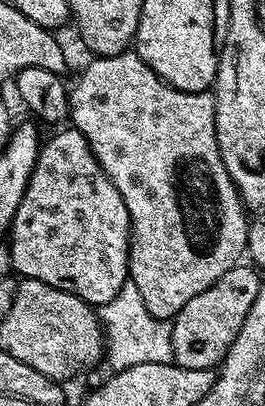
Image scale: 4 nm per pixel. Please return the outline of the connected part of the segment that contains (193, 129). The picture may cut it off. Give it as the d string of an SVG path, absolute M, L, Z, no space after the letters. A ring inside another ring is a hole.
M128 50L116 56L95 56L92 64L79 76L79 81L73 84L69 92L69 120L70 123L87 139L87 145L97 158L97 162L105 170L105 174L117 186L125 206L129 210L131 219L131 245L127 270L130 283L137 286L141 298L153 318L171 320L189 302L189 298L197 298L201 290L209 290L225 270L229 270L237 263L247 250L247 226L249 212L245 207L239 191L235 188L233 178L229 178L229 170L225 170L225 162L217 146L217 130L215 129L215 98L210 91L182 92L171 84L163 81L149 65L137 55L134 50Z

